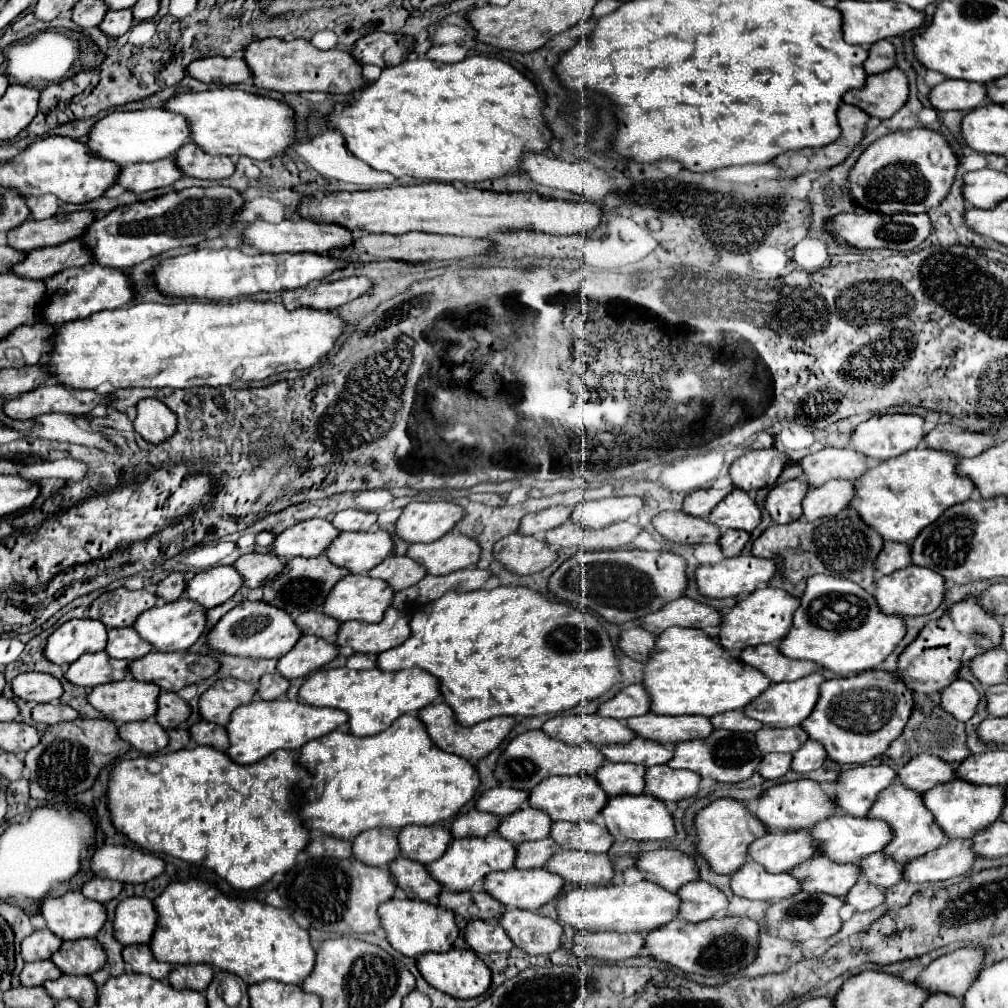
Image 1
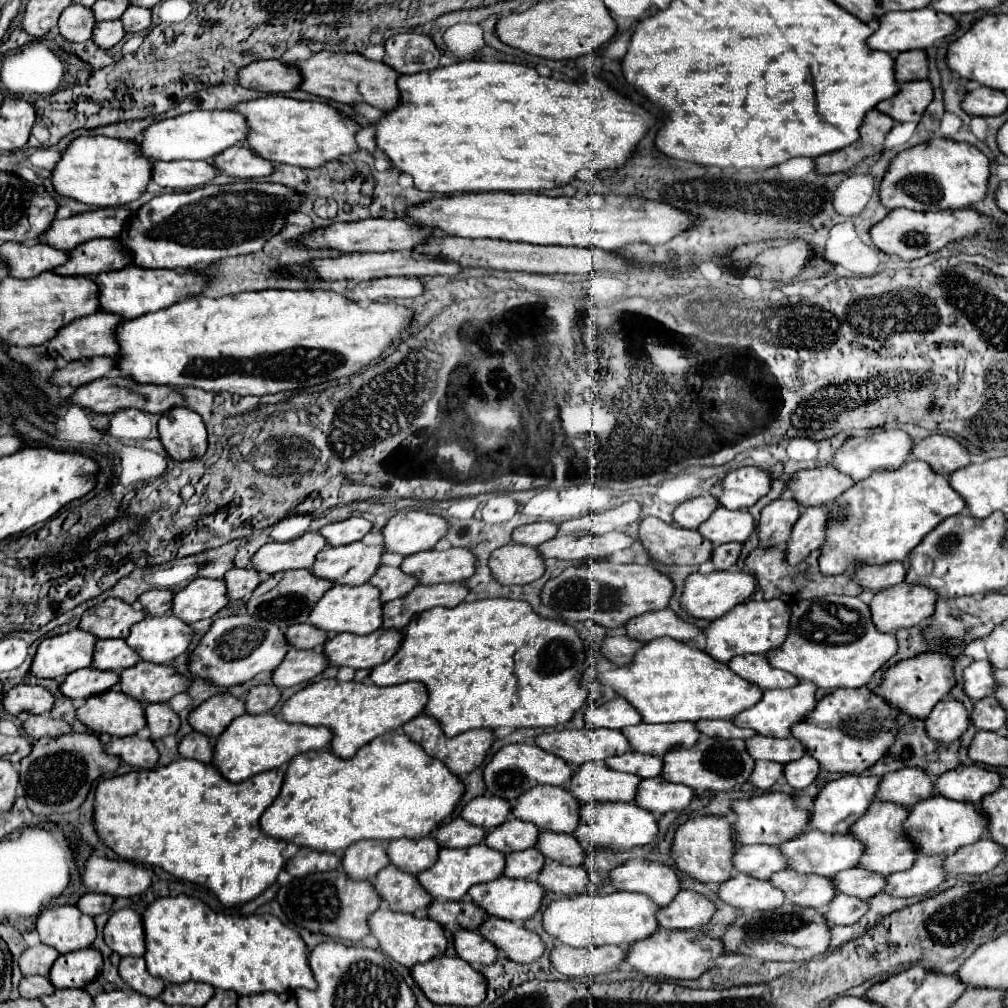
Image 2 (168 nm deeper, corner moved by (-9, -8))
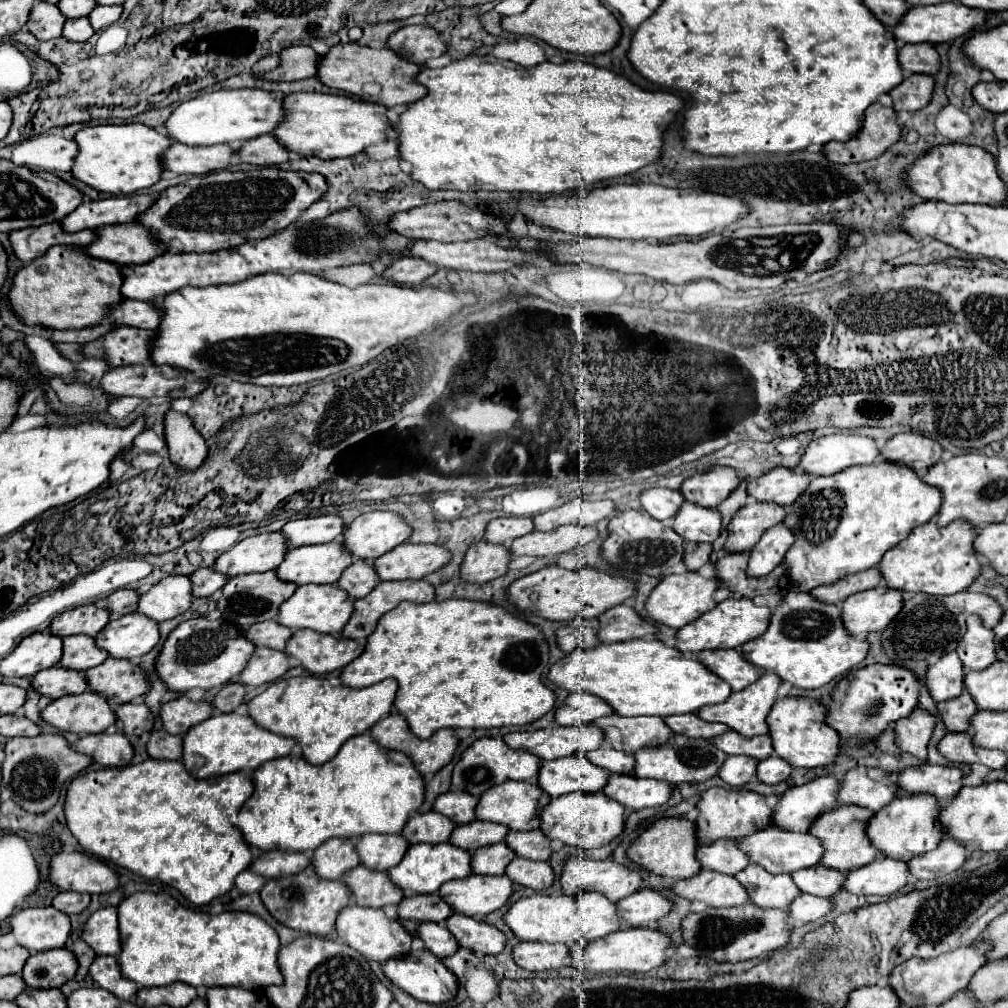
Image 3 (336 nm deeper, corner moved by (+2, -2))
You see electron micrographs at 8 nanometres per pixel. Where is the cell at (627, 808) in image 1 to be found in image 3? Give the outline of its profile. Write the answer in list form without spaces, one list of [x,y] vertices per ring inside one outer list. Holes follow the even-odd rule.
[[[571,792],[567,796],[549,800],[549,804],[541,812],[539,830],[547,834],[549,840],[561,840],[563,844],[569,846],[601,848],[623,832],[623,824],[625,824],[625,808],[619,802],[609,800],[603,792],[593,794]]]

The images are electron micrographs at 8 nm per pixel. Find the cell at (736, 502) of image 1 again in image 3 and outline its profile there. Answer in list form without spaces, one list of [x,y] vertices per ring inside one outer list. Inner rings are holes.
[[[685,502],[675,514],[671,528],[687,542],[713,542],[721,534],[721,516],[717,510]]]

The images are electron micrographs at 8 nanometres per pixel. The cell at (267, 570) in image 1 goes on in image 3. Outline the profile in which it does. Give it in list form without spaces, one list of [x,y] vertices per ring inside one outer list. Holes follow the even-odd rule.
[[[199,568],[193,574],[189,574],[189,578],[191,578],[191,590],[195,598],[203,598],[203,596],[207,598],[213,592],[221,590],[227,582],[227,576],[215,572],[213,568]]]

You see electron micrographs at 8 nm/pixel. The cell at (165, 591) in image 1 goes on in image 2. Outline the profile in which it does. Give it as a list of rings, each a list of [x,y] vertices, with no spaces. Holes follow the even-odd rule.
[[[150,590],[144,592],[138,602],[150,616],[162,616],[170,614],[170,604],[174,600],[174,590]]]

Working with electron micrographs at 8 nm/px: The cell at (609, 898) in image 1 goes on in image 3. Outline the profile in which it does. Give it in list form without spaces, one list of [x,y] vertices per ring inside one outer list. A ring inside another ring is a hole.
[[[585,892],[579,896],[547,896],[533,894],[521,898],[509,906],[503,914],[503,922],[519,940],[537,940],[537,942],[561,942],[561,944],[585,944],[599,936],[607,936],[623,928],[623,922],[617,916],[617,908],[599,892]]]

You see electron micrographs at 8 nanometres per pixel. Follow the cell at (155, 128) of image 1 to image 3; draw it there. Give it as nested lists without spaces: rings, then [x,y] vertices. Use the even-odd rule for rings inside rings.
[[[235,88],[235,90],[217,90],[203,92],[183,104],[169,116],[165,122],[169,138],[175,142],[183,142],[189,146],[211,146],[211,144],[229,144],[233,148],[243,146],[251,138],[259,138],[263,134],[271,134],[285,116],[283,98],[273,92],[259,88]],[[209,136],[215,136],[209,140]]]

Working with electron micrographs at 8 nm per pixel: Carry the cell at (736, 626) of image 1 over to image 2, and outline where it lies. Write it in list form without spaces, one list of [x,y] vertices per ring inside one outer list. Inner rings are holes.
[[[750,600],[744,604],[738,604],[732,608],[726,616],[714,620],[706,630],[706,652],[720,660],[720,662],[730,662],[734,656],[744,656],[744,654],[766,654],[774,648],[780,648],[786,640],[786,632],[790,628],[790,606],[782,600]]]

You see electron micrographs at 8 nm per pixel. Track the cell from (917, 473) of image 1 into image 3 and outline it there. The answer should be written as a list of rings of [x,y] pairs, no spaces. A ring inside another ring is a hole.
[[[879,462],[867,466],[851,466],[833,476],[817,476],[811,480],[807,490],[791,504],[783,524],[795,534],[795,542],[785,554],[783,564],[787,566],[789,578],[793,580],[791,590],[807,592],[817,586],[837,582],[847,574],[857,574],[877,566],[883,554],[905,540],[913,528],[929,522],[941,506],[941,494],[935,486],[921,482],[921,478],[907,466],[895,462]]]

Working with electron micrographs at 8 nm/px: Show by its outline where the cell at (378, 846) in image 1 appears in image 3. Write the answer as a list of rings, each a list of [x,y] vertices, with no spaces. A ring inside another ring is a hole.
[[[331,838],[323,842],[311,856],[311,864],[321,878],[339,880],[343,872],[359,864],[355,846],[347,838]]]

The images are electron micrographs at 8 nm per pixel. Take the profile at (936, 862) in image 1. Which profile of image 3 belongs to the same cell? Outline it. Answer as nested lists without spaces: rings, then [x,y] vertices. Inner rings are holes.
[[[875,858],[867,866],[851,870],[843,880],[843,890],[857,896],[889,896],[899,892],[909,878],[905,862],[893,858]]]

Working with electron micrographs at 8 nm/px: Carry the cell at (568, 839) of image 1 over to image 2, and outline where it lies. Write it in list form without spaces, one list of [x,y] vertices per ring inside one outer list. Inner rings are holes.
[[[542,832],[538,836],[538,850],[546,858],[562,862],[566,866],[580,866],[588,856],[582,848],[582,842],[578,842],[576,836],[558,832]]]

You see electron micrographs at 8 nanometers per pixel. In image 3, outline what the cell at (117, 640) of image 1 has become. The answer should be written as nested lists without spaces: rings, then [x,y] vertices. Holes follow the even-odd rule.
[[[67,636],[63,638],[63,658],[59,660],[57,666],[85,672],[87,668],[99,666],[105,662],[107,652],[99,650],[93,642],[91,636]]]

